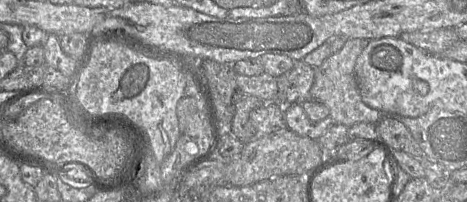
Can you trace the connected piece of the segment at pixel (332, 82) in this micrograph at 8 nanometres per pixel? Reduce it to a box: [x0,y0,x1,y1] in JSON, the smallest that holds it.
[309,39,385,127]

